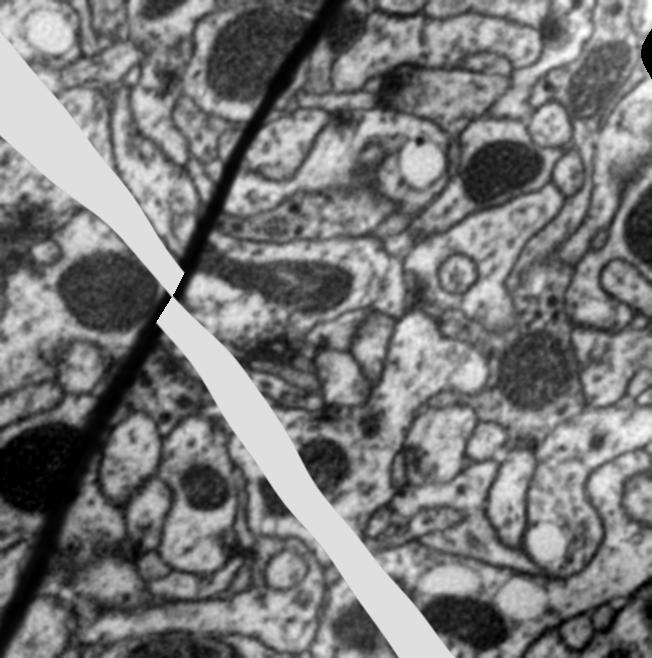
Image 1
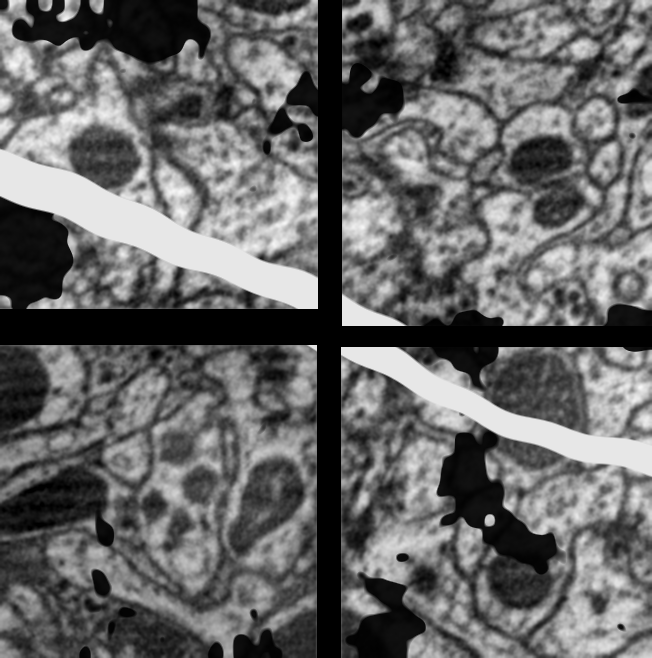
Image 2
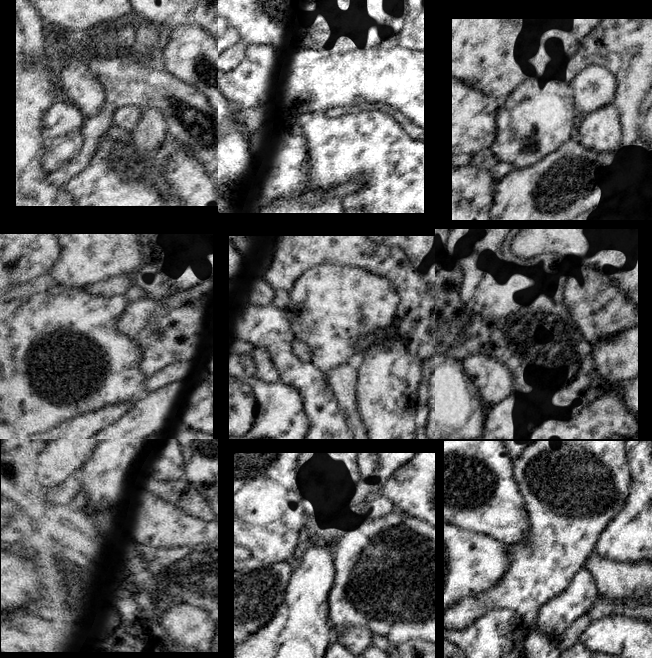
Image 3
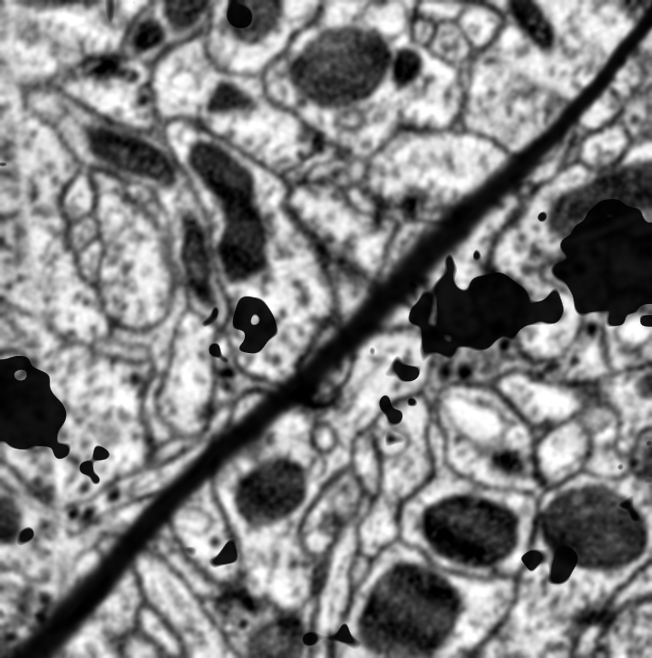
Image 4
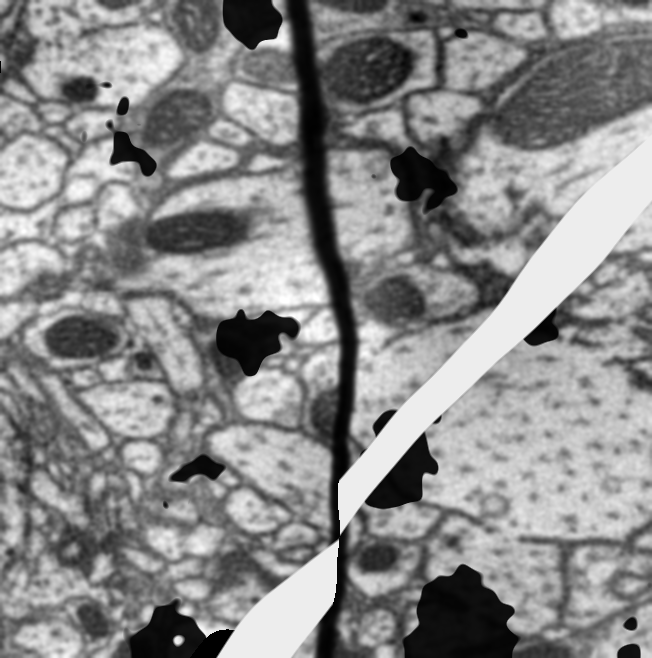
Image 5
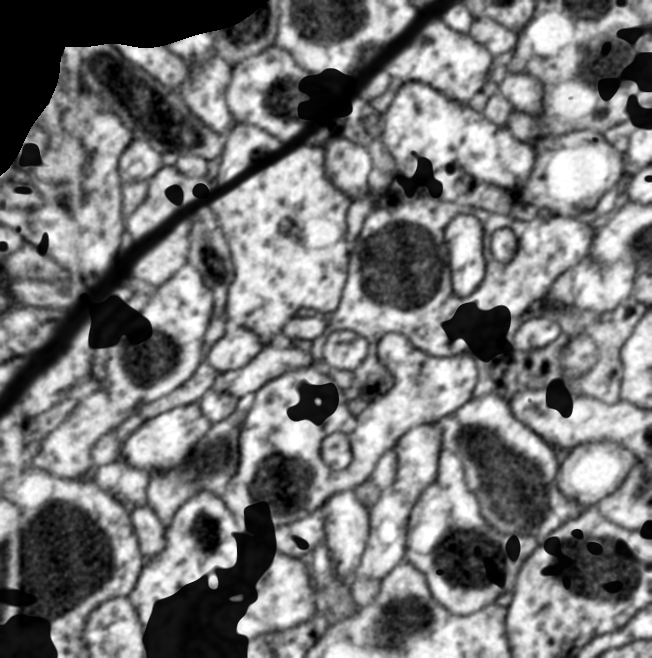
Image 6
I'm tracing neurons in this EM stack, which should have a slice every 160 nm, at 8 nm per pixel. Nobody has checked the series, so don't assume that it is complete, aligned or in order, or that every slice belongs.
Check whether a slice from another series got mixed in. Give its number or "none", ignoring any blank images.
5

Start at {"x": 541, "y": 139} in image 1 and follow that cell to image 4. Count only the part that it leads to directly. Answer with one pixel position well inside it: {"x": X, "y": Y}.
{"x": 601, "y": 105}

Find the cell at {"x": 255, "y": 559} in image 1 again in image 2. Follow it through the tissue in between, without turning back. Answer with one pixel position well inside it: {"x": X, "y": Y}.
{"x": 84, "y": 561}

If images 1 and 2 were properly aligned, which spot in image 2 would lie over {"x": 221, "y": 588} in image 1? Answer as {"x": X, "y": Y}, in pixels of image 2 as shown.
{"x": 186, "y": 584}

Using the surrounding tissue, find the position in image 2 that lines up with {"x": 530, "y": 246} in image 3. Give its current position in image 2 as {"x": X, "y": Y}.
{"x": 547, "y": 272}

